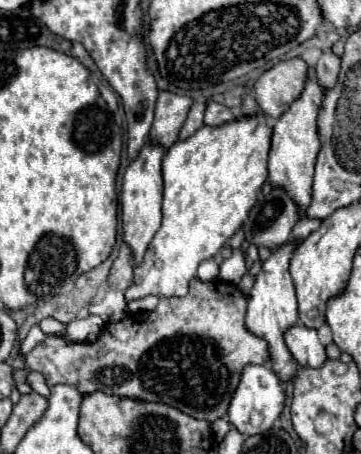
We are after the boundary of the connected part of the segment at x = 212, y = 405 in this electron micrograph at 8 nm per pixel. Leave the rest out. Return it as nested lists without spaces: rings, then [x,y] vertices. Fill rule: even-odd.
[[[192,279],[188,295],[160,299],[154,311],[130,313],[126,319],[118,323],[106,323],[96,341],[68,343],[62,335],[46,335],[46,339],[40,345],[36,345],[24,359],[26,367],[30,371],[42,373],[50,387],[66,383],[76,387],[82,395],[102,391],[106,395],[156,401],[156,403],[160,401],[178,407],[182,413],[194,419],[214,421],[226,415],[230,397],[240,381],[242,369],[250,363],[262,365],[268,361],[266,341],[252,335],[244,327],[244,315],[246,315],[246,295],[236,285],[224,281],[204,283],[200,279]]]

